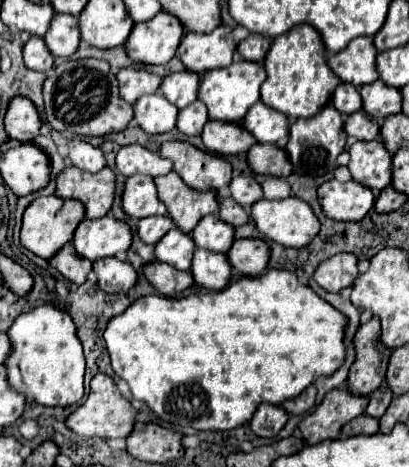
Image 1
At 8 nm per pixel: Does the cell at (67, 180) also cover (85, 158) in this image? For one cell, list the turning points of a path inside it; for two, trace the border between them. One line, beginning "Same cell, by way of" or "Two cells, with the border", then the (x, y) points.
Two cells, with the border (68, 164), (76, 166), (81, 170), (85, 170), (85, 172), (92, 173), (99, 172), (99, 170), (102, 170), (106, 165)

